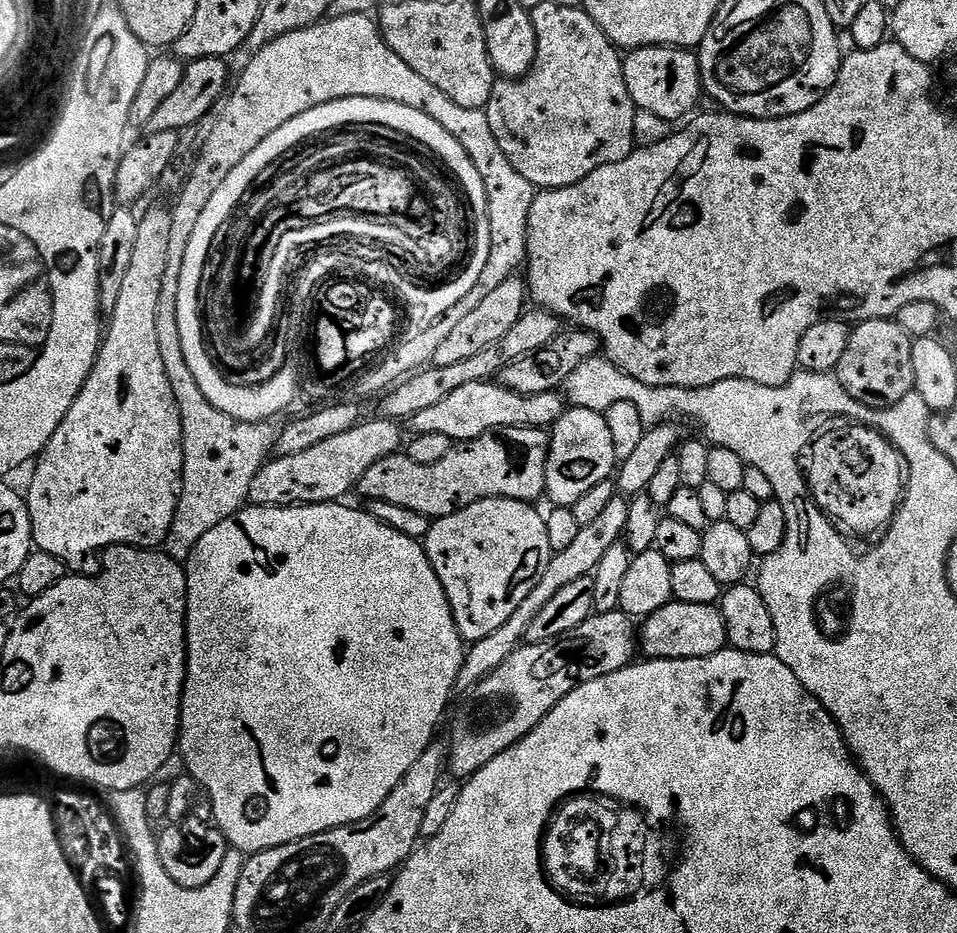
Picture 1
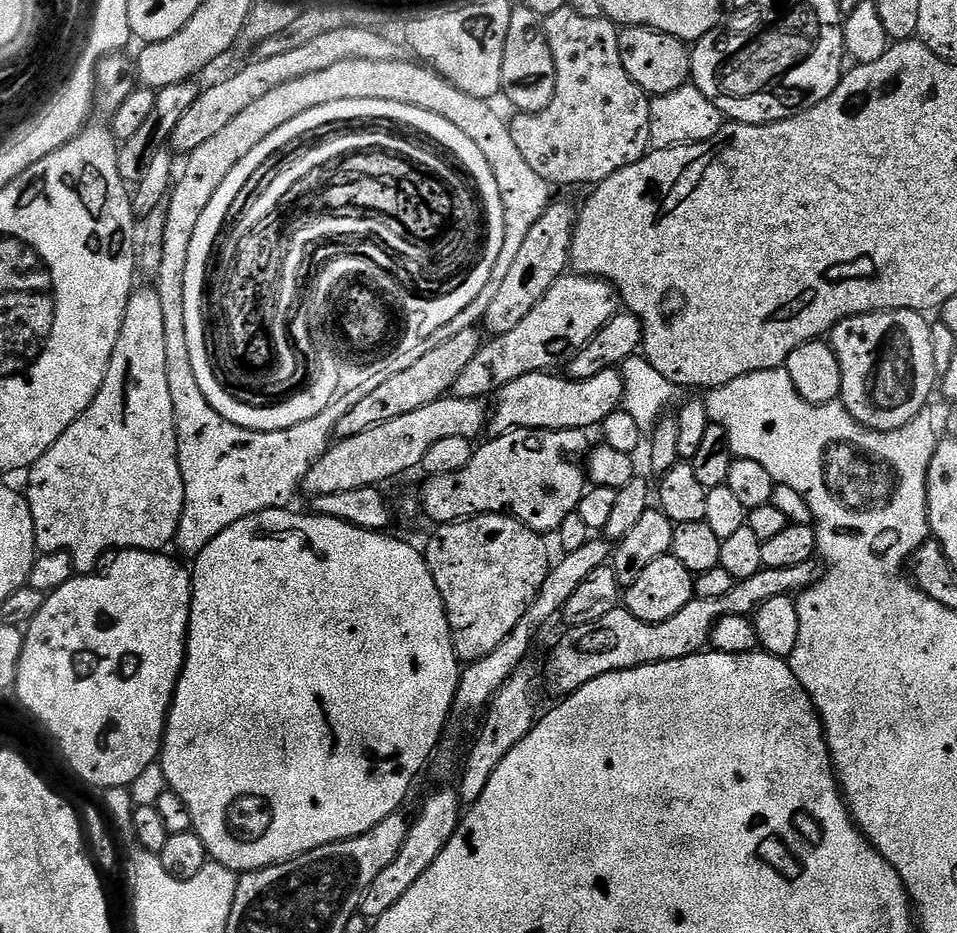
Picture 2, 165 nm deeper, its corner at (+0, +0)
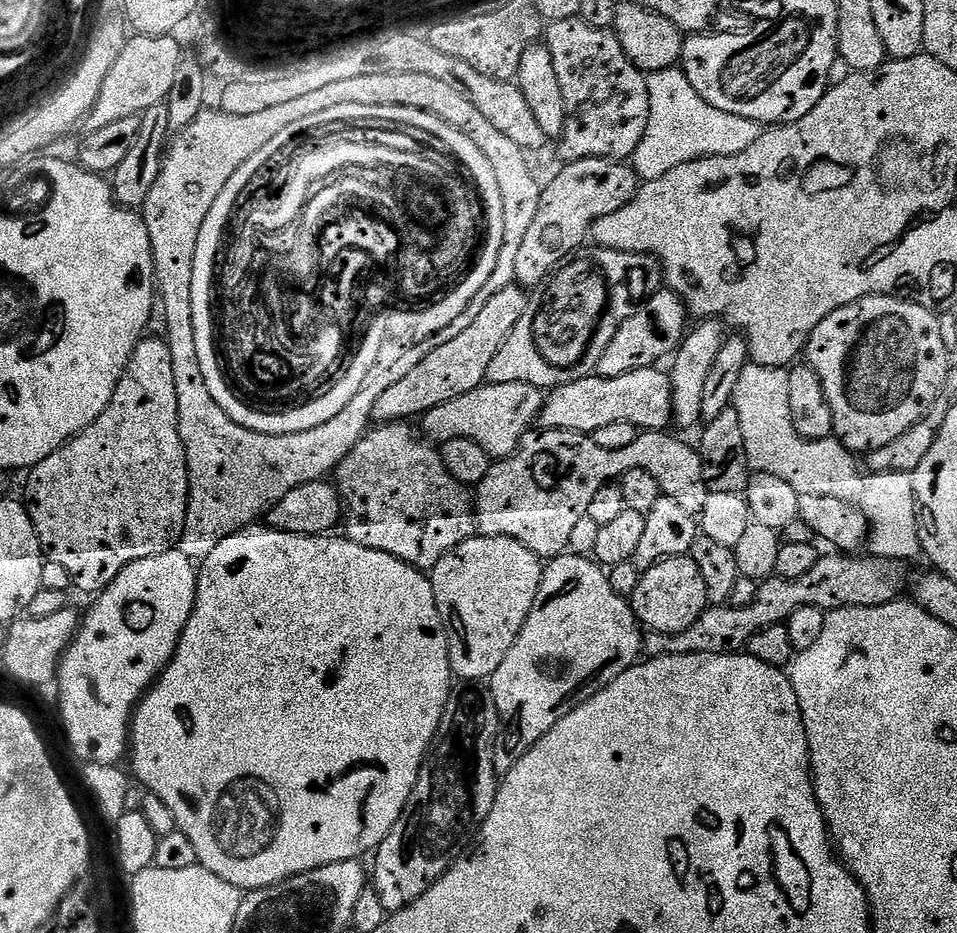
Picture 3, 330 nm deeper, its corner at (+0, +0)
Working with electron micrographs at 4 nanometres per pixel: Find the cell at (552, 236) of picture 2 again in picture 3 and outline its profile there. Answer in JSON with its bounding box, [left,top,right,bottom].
[514,158,638,290]

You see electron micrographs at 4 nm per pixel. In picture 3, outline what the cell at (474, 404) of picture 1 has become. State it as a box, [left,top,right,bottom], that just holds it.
[539,367,673,434]

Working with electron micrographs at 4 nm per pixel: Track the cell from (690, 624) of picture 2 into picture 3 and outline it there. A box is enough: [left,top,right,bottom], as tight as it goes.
[643,554,909,657]

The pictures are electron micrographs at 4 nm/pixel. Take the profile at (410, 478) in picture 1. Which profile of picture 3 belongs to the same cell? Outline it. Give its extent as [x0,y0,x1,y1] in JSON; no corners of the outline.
[474,430,708,558]

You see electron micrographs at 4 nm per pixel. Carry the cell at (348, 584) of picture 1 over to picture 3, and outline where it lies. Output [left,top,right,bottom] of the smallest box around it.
[130,526,454,890]

